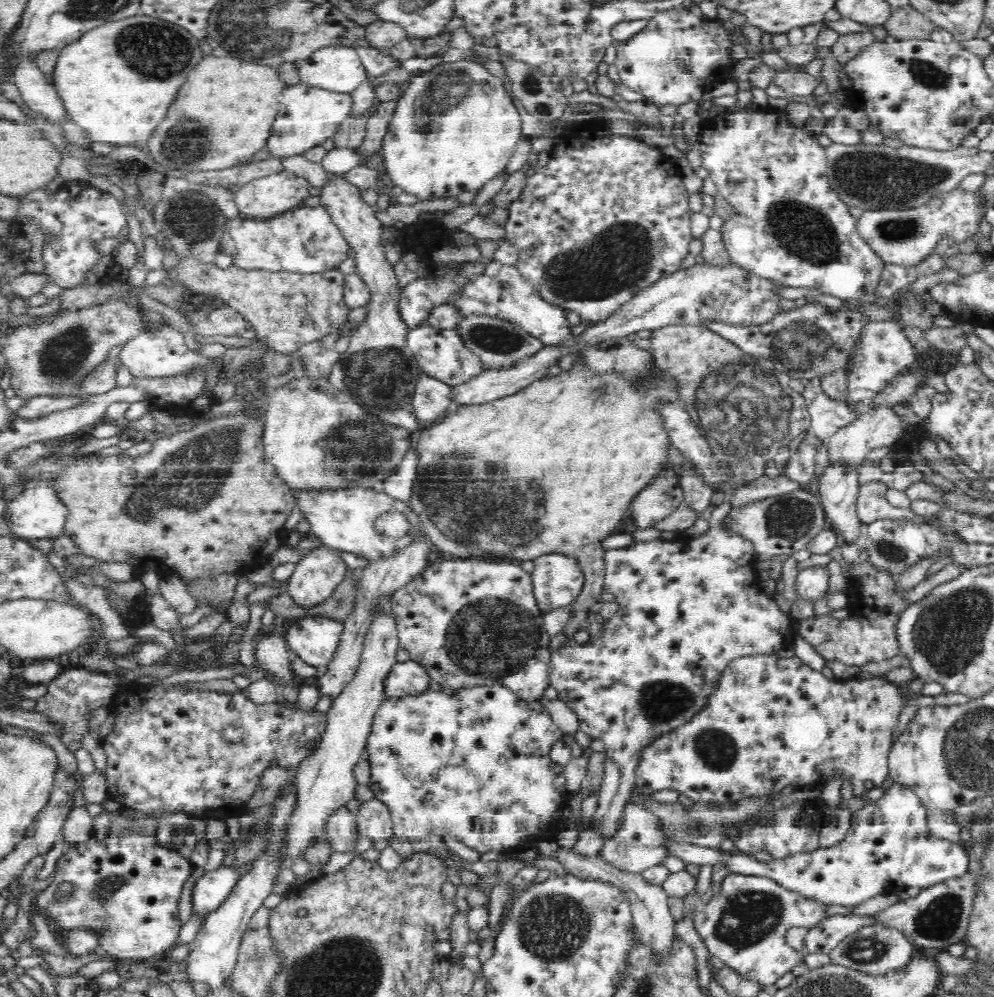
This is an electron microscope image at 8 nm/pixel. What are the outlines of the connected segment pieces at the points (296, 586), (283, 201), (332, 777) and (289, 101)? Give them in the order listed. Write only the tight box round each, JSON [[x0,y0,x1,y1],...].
[[283,545,345,611],[234,169,315,217],[273,615,400,868],[268,84,354,157]]

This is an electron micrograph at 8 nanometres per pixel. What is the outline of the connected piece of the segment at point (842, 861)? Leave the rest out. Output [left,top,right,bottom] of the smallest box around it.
[659,784,970,906]

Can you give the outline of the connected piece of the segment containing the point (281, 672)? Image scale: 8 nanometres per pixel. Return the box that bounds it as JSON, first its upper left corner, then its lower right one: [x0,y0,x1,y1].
[256,630,294,684]

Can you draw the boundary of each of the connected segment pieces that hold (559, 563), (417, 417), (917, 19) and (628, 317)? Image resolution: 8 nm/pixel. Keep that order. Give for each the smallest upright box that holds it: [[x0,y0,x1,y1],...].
[[534,554,585,614],[410,373,452,429],[883,4,937,40],[577,264,781,343]]

